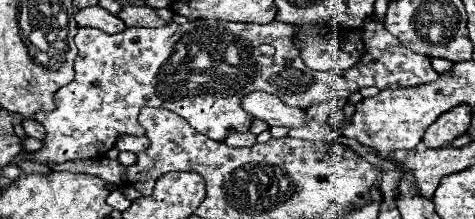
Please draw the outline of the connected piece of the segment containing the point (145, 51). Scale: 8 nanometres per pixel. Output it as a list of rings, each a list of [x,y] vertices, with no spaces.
[[[374,16],[366,20],[362,32],[366,52],[354,68],[344,72],[316,72],[308,70],[300,58],[300,50],[294,44],[296,26],[288,26],[284,22],[236,24],[226,20],[190,20],[186,24],[168,24],[164,28],[126,28],[118,34],[106,34],[96,28],[78,28],[76,76],[70,84],[56,92],[54,112],[36,114],[36,120],[46,128],[46,140],[44,148],[34,152],[34,162],[60,164],[66,160],[104,158],[120,136],[144,134],[144,128],[138,122],[138,114],[146,106],[172,110],[182,116],[196,132],[222,142],[232,132],[246,132],[250,128],[254,118],[244,108],[240,108],[240,100],[244,98],[244,94],[256,90],[276,94],[284,104],[306,110],[338,96],[350,96],[364,86],[386,90],[418,86],[434,82],[438,78],[436,70],[432,70],[430,66],[428,56],[404,48],[402,42],[398,42],[396,36],[388,34],[388,30]]]

